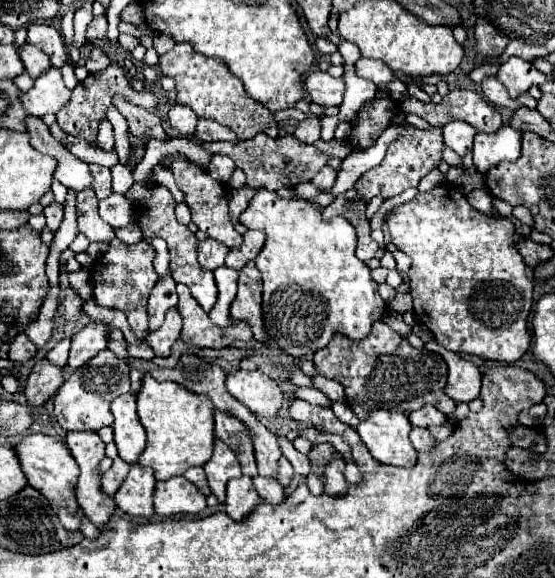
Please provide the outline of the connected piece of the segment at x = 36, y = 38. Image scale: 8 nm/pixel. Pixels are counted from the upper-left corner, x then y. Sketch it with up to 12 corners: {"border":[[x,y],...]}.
{"border":[[29,24],[27,42],[47,52],[51,64],[67,62],[67,48],[57,28]]}

